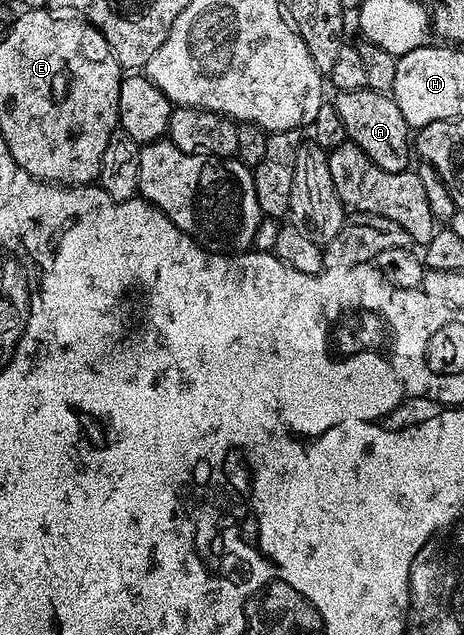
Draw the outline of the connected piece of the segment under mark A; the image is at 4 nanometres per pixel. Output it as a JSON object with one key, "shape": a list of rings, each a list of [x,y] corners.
{"shape":[[[358,89],[351,92],[338,92],[333,99],[337,113],[345,125],[348,140],[361,147],[365,155],[382,170],[403,173],[408,170],[411,156],[411,130],[405,123],[401,109],[390,94],[373,89]]]}

